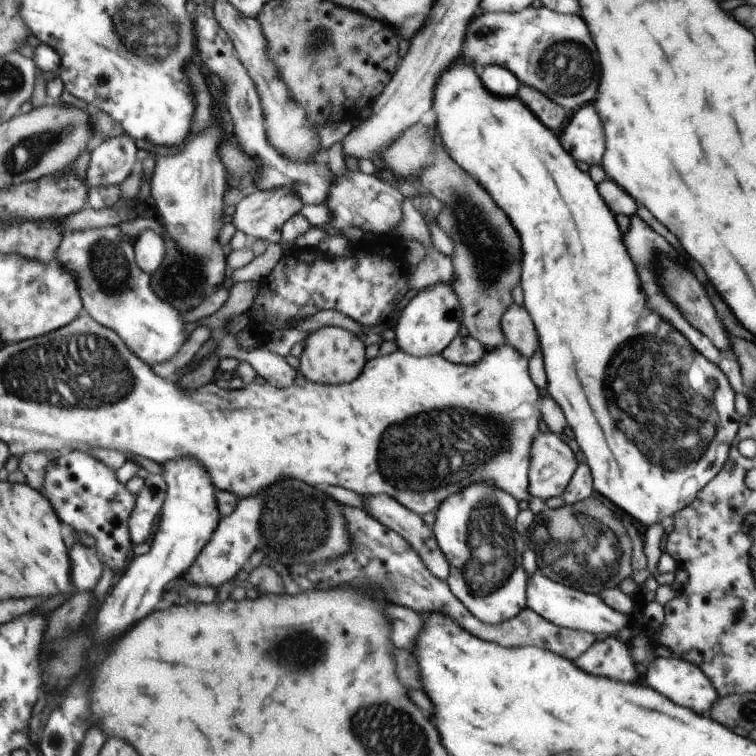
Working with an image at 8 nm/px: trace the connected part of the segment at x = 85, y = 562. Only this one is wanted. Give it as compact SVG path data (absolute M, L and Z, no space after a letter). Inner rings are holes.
M75 539L74 545L70 548L70 559L71 576L75 588L81 592L95 590L105 569L96 545L84 546Z

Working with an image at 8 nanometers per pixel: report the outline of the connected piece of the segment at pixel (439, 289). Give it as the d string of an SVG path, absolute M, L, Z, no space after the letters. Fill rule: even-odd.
M437 283L419 289L407 302L398 316L393 330L397 350L414 357L441 355L443 350L455 339L461 326L461 309L458 296L447 284Z

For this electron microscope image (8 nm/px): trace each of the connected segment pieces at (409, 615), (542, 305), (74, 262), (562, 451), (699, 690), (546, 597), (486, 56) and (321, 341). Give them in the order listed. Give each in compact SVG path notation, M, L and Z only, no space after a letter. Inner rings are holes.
M395 604L387 606L387 616L391 616L391 624L395 624L395 648L411 650L415 646L415 638L424 628L426 618L417 611Z
M455 62L455 64L451 64L451 68L447 68L447 72L443 72L443 76L439 78L439 84L434 84L435 88L435 100L433 100L433 114L435 114L435 132L437 134L437 139L441 143L442 147L445 151L454 159L455 164L459 165L459 168L462 168L466 173L471 172L471 176L475 176L475 180L479 180L479 184L483 184L483 188L487 188L487 192L491 192L491 198L495 200L495 204L499 204L499 208L503 208L503 212L507 212L507 216L511 216L511 224L515 224L515 228L519 228L519 236L523 236L523 266L521 266L521 290L523 290L523 304L525 304L525 310L529 312L529 316L531 316L531 322L533 322L533 326L537 328L535 332L537 332L537 338L539 338L539 350L541 350L541 358L543 358L543 366L545 366L545 376L547 376L547 393L548 395L555 401L555 404L561 408L561 412L565 417L566 424L569 426L570 430L573 432L573 438L576 440L578 447L580 448L581 452L583 453L584 460L586 465L589 467L590 475L592 478L592 485L597 492L597 494L601 494L603 498L607 501L607 503L613 507L614 511L619 512L622 516L629 516L629 518L633 518L633 520L637 520L640 522L645 528L647 528L650 524L655 523L663 523L665 526L669 524L672 516L678 511L681 510L683 507L686 507L694 498L695 494L699 492L711 480L721 467L723 463L727 460L729 447L733 442L733 438L737 434L737 422L741 417L740 414L735 412L735 408L733 408L733 390L729 387L729 382L727 378L723 374L723 372L719 369L719 367L712 363L711 361L707 360L699 352L695 351L695 349L690 345L686 337L681 336L680 332L673 330L669 324L665 324L657 313L653 314L647 306L645 306L645 298L643 298L643 294L641 294L641 290L639 290L639 280L637 280L637 274L635 274L635 266L633 266L633 262L629 260L629 256L627 256L627 250L625 250L625 246L623 246L623 242L621 242L621 234L619 234L619 230L617 230L617 224L615 224L615 220L613 220L613 214L611 214L611 210L607 210L608 205L602 199L602 195L598 192L598 186L593 178L589 178L588 174L583 174L577 166L575 166L575 162L573 162L573 158L561 148L561 144L559 144L559 140L549 132L548 128L545 128L543 124L541 124L540 120L537 120L517 98L499 98L499 96L493 96L493 94L489 94L485 88L483 88L483 84L481 84L481 80L477 78L477 74L473 72L473 68L471 66L467 66L467 64L463 64L463 62ZM631 398L635 398L637 400L637 408L633 408L633 412L635 412L635 418L639 420L649 420L649 426L644 426L643 424L636 424L630 417L628 417L624 412L620 409L617 410L617 406L621 406L623 408L623 404L627 404L627 400L629 400L629 404L633 404L633 400ZM638 428L643 432L639 431L639 442L637 440L637 446L639 446L639 450L645 454L641 454L639 450L637 450L637 446L635 446L635 435L638 436Z
M119 225L68 232L57 256L57 264L76 276L84 310L103 326L115 329L139 358L153 366L181 350L192 326L183 321L179 310L153 292L151 276L137 266L133 242L123 238Z
M539 431L530 446L530 496L544 501L561 496L575 468L575 456L559 435Z
M658 657L643 668L645 668L645 682L648 687L651 686L655 692L659 692L667 698L671 696L671 700L675 700L675 704L691 708L693 712L705 714L719 700L719 692L716 691L704 672L697 665L691 664L681 657Z
M538 570L531 575L526 588L526 606L535 614L554 625L594 634L606 634L607 637L617 634L623 628L629 628L632 616L609 608L599 596L585 593L573 586L546 577Z
M543 6L527 8L516 13L483 13L479 12L470 20L471 32L467 32L467 44L463 44L463 60L469 60L475 66L487 66L495 64L512 72L520 84L539 88L538 91L549 97L555 104L562 105L568 111L575 111L585 104L592 102L597 90L597 80L601 80L600 64L597 51L591 36L583 24L583 20L576 14L563 14L551 12L551 9Z
M323 327L310 332L303 341L302 351L298 356L299 372L307 381L323 385L350 383L359 377L365 364L365 348L361 339L347 329Z

